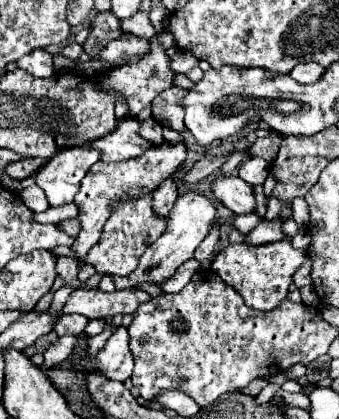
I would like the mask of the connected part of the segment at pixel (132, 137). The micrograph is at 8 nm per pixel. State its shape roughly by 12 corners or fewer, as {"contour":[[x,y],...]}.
{"contour":[[125,118],[115,132],[95,140],[103,162],[141,156],[151,142],[141,122]]}

